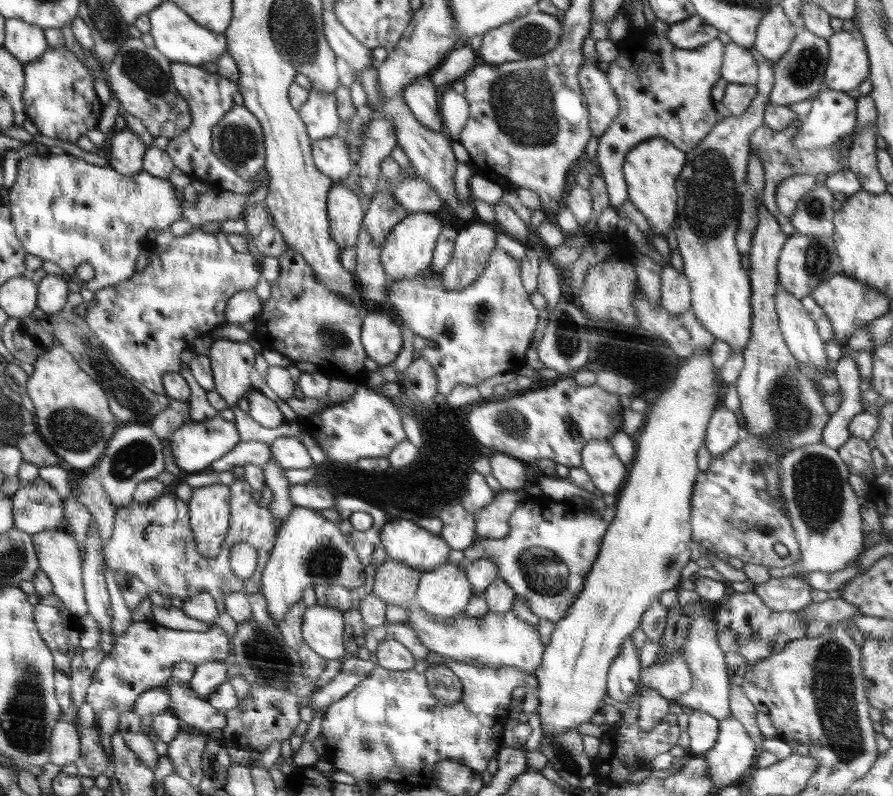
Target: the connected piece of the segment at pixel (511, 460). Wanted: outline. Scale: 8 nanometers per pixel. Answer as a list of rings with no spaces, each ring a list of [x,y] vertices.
[[[494,452],[492,458],[489,459],[491,464],[491,474],[501,484],[502,490],[518,489],[524,486],[524,484],[527,482],[528,478],[526,477],[524,461],[518,460],[517,458],[500,452]]]

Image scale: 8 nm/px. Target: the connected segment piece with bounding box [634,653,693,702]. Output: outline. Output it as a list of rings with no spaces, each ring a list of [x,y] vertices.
[[[681,653],[669,656],[664,662],[658,662],[641,670],[641,682],[634,695],[640,700],[640,687],[652,687],[666,701],[674,701],[689,692],[692,675],[685,656]]]

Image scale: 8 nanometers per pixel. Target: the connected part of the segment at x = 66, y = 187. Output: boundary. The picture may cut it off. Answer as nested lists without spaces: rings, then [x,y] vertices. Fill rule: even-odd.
[[[48,152],[43,155],[24,156],[24,158],[18,160],[16,181],[8,189],[8,194],[8,198],[10,198],[9,207],[12,209],[13,225],[16,226],[17,236],[21,239],[21,243],[25,245],[26,252],[34,254],[34,256],[39,256],[43,261],[46,260],[56,263],[68,274],[68,278],[76,283],[80,283],[82,289],[87,288],[94,293],[102,290],[102,288],[122,283],[124,280],[128,280],[131,276],[134,276],[136,273],[136,261],[138,260],[138,256],[140,256],[138,254],[140,252],[140,240],[146,236],[148,230],[169,230],[172,224],[182,217],[183,209],[181,207],[181,192],[169,180],[152,176],[144,170],[140,171],[137,175],[126,176],[110,166],[94,166],[94,164],[88,164],[88,162],[84,162],[84,159],[80,160],[80,158],[76,158],[76,156],[71,156],[70,154],[60,154],[60,156],[57,156],[48,154]],[[84,262],[88,262],[94,269],[94,278],[89,282],[80,281],[76,275],[76,268],[80,264],[84,264]]]

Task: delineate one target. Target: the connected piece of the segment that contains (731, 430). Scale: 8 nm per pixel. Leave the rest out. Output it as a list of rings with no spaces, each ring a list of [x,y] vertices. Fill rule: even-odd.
[[[723,404],[713,412],[707,426],[705,445],[712,457],[730,450],[741,438],[738,416]]]

